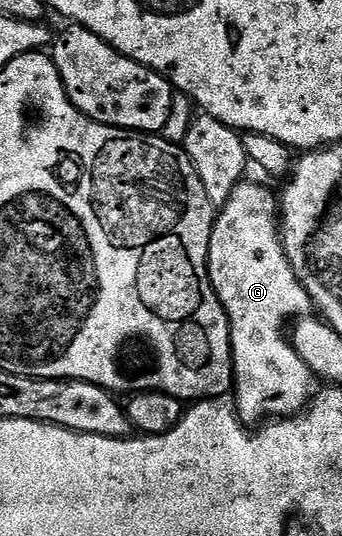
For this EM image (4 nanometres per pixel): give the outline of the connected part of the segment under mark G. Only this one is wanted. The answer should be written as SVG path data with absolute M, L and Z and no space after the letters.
M238 183L228 201L218 209L215 224L211 227L207 277L229 318L233 403L240 420L248 426L259 426L276 418L298 416L312 399L313 373L309 366L305 366L305 362L301 362L290 339L285 335L285 329L299 317L308 315L313 305L311 295L301 286L283 249L281 224L277 219L276 193L274 196L265 185Z

